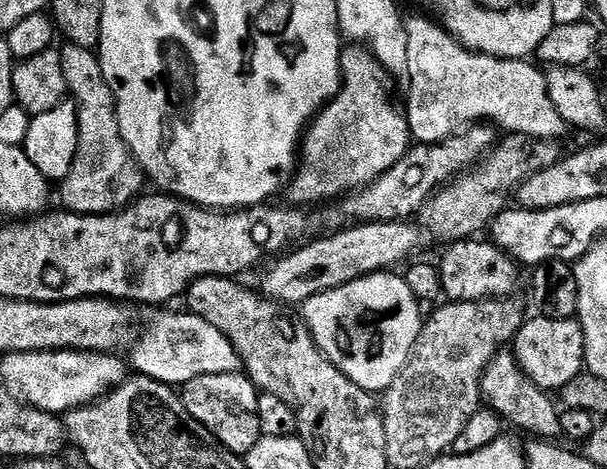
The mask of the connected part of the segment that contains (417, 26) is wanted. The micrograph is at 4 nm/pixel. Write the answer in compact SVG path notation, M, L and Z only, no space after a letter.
M431 17L411 18L405 21L406 60L408 61L408 106L406 117L413 139L427 144L453 138L461 130L473 124L491 124L508 134L525 134L532 139L563 139L566 127L558 108L550 100L548 85L544 79L545 71L539 65L518 58L495 58L485 54L475 54L467 50L457 38L445 30Z

